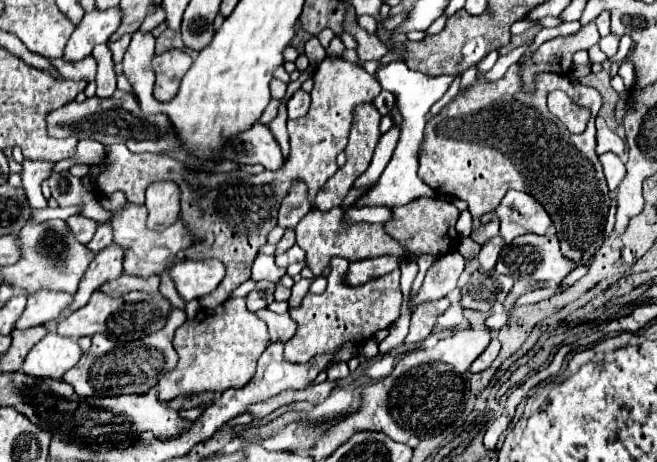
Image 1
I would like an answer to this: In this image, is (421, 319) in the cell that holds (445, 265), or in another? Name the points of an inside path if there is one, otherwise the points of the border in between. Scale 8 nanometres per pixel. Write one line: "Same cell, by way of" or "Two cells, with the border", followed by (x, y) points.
Two cells, with the border (414, 309), (416, 309), (420, 304), (423, 304), (424, 302), (436, 301), (446, 297)

